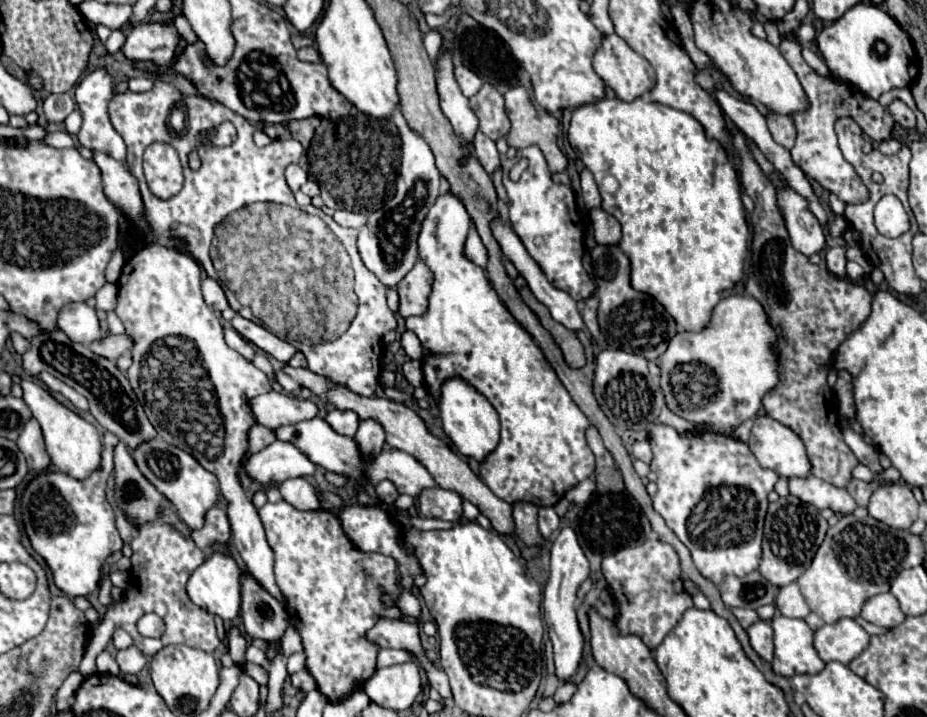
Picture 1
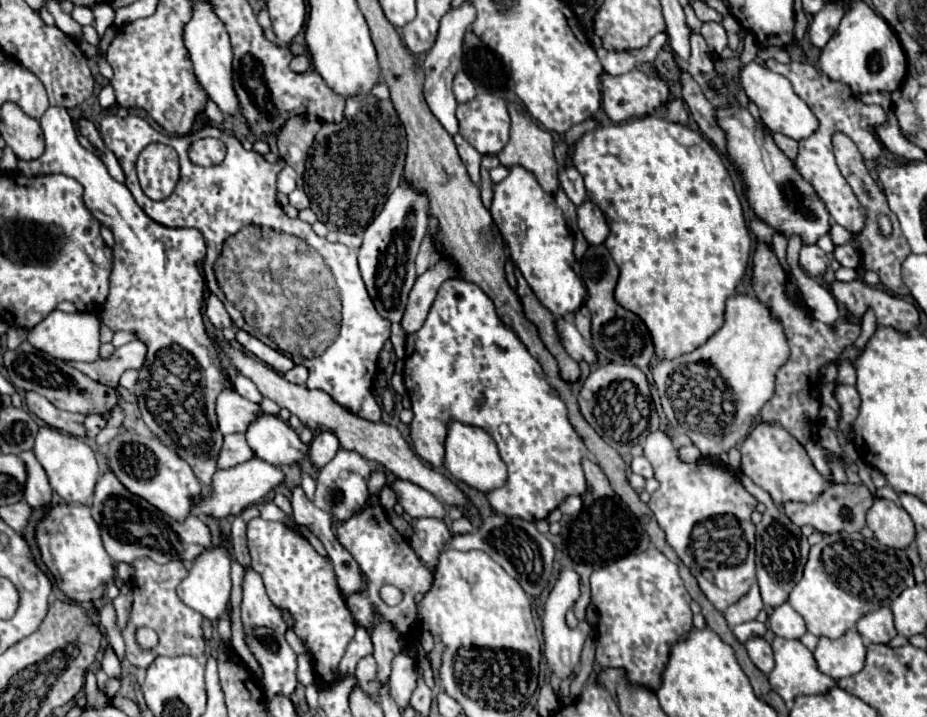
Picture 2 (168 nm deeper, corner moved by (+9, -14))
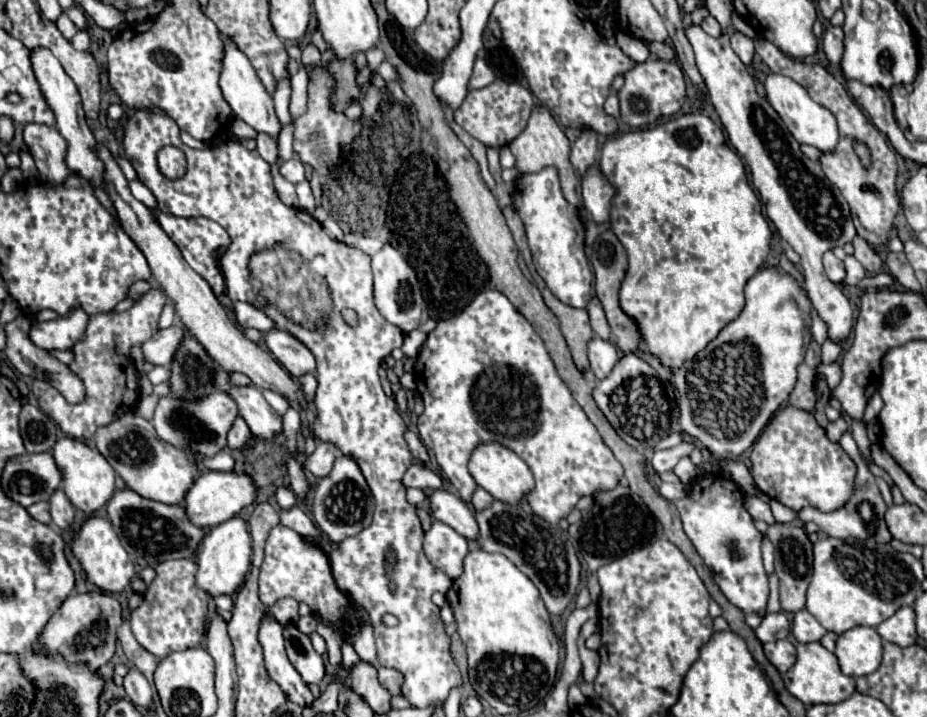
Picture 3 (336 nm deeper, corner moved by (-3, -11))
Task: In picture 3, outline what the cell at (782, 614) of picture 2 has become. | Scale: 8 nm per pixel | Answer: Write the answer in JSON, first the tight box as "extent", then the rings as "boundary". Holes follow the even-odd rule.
{"extent":[792,609,828,643],"boundary":[[[802,609],[794,615],[792,633],[798,643],[812,643],[812,641],[820,641],[828,631],[806,609]]]}

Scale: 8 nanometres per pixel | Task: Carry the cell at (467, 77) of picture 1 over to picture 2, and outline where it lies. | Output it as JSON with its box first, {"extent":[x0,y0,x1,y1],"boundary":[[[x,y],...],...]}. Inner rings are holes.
{"extent":[454,72,476,104],"boundary":[[[458,72],[454,76],[454,96],[456,100],[462,104],[462,102],[470,102],[474,96],[476,96],[476,90],[474,90],[474,84],[472,80],[464,74],[464,72]]]}

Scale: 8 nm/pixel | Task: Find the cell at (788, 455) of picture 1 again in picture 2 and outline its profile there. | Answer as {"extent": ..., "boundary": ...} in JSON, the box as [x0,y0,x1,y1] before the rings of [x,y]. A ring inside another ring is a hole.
{"extent":[740,424,828,504],"boundary":[[[756,424],[754,430],[748,434],[748,438],[740,446],[742,454],[742,468],[750,476],[750,480],[764,488],[774,504],[784,502],[814,502],[822,490],[828,486],[826,478],[818,474],[818,470],[812,466],[806,450],[792,438],[782,426],[776,424]]]}

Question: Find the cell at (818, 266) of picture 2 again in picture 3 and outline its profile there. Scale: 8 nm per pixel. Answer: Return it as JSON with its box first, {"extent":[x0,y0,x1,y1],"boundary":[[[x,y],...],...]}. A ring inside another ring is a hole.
{"extent":[824,251,846,283],"boundary":[[[828,251],[828,253],[824,255],[824,269],[826,269],[826,275],[828,275],[828,279],[830,279],[832,283],[842,283],[844,277],[846,277],[844,263],[842,263],[838,257],[834,257],[832,251]]]}

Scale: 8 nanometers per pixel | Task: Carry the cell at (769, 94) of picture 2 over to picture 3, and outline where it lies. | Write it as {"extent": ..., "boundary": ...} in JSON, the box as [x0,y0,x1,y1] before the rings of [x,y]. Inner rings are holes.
{"extent":[764,73,838,153],"boundary":[[[770,73],[764,81],[764,89],[766,89],[768,101],[772,103],[772,107],[776,109],[776,113],[780,115],[780,119],[784,121],[784,125],[788,127],[788,131],[798,143],[818,147],[822,153],[830,153],[836,149],[836,143],[838,143],[836,117],[826,107],[820,107],[816,101],[812,101],[812,97],[804,91],[804,87],[800,87],[790,77]]]}

